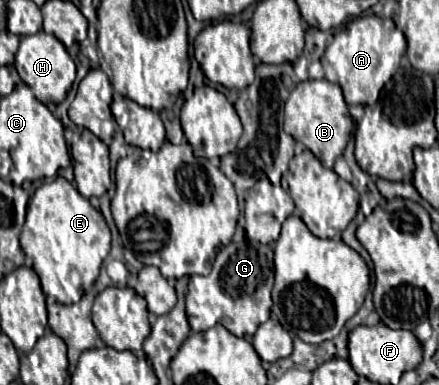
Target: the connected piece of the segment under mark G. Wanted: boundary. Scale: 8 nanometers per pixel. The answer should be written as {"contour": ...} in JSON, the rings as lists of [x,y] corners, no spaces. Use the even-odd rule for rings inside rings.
{"contour":[[[231,243],[227,249],[221,249],[215,257],[213,269],[209,275],[193,275],[189,279],[187,291],[187,319],[193,331],[207,331],[215,323],[225,323],[225,329],[237,337],[253,337],[257,327],[269,319],[271,311],[271,289],[273,289],[273,267],[269,263],[269,247],[263,245],[263,251],[255,249],[251,243]]]}

